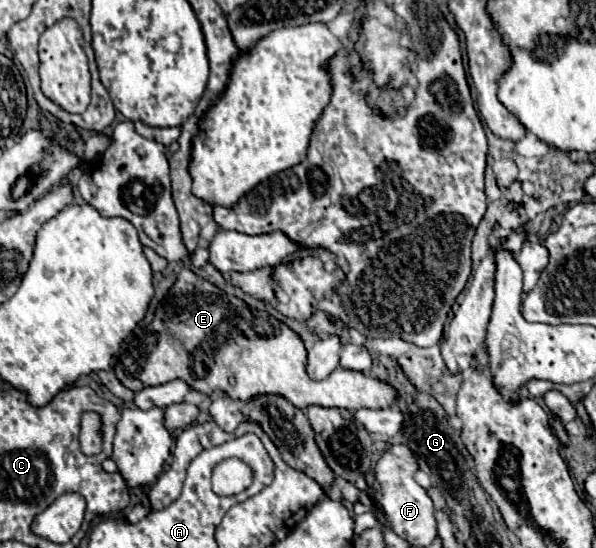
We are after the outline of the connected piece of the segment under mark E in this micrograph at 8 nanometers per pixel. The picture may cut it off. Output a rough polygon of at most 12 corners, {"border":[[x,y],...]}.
{"border":[[186,267],[148,331],[188,335],[172,363],[194,391],[280,395],[348,411],[388,383],[306,375],[304,343]]}

